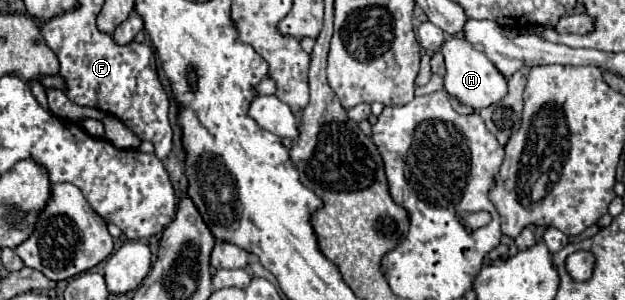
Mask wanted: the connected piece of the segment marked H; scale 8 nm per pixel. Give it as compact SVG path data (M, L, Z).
M453 36L441 46L441 52L445 56L445 90L453 96L457 96L463 104L473 106L475 110L483 110L491 104L497 104L507 94L507 78L495 68L495 64L479 50L475 50L463 36Z

